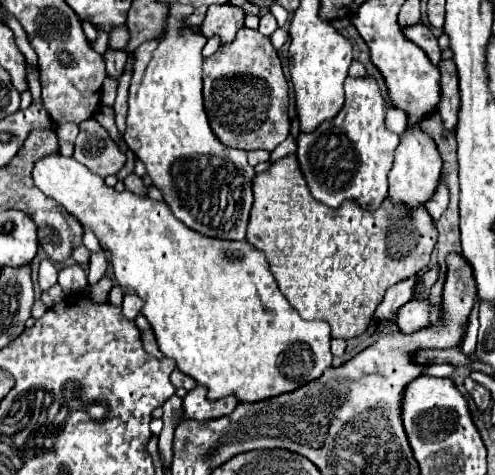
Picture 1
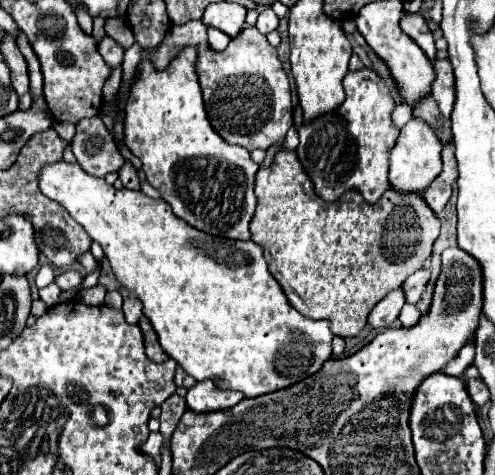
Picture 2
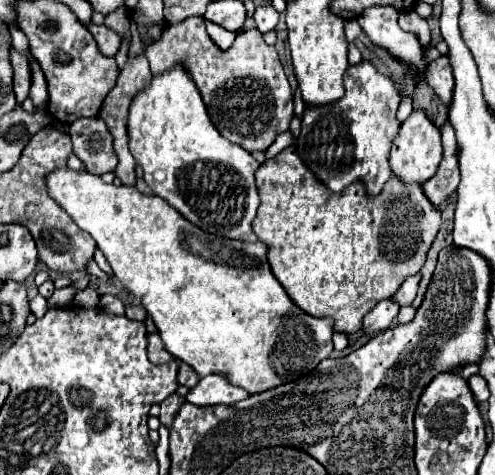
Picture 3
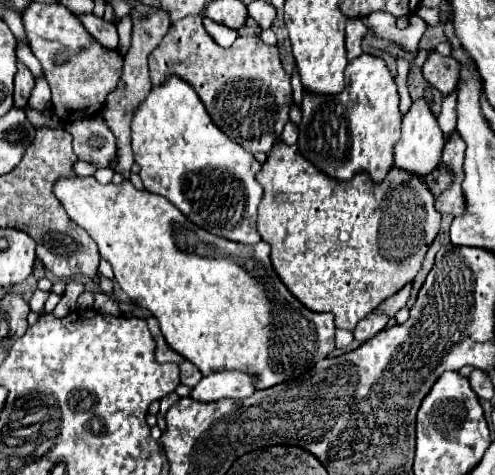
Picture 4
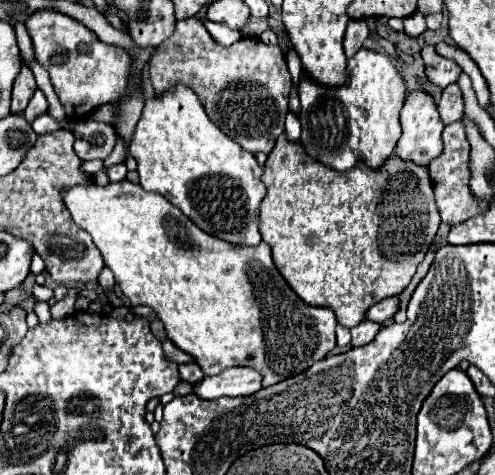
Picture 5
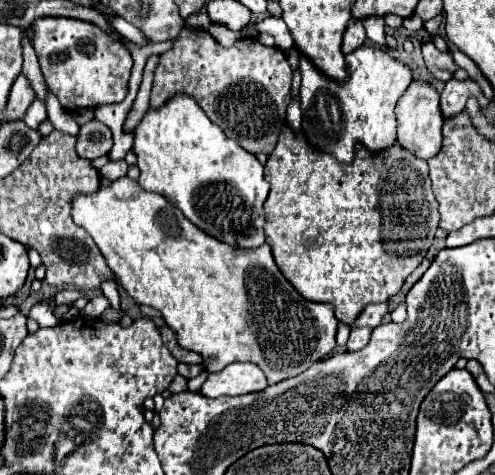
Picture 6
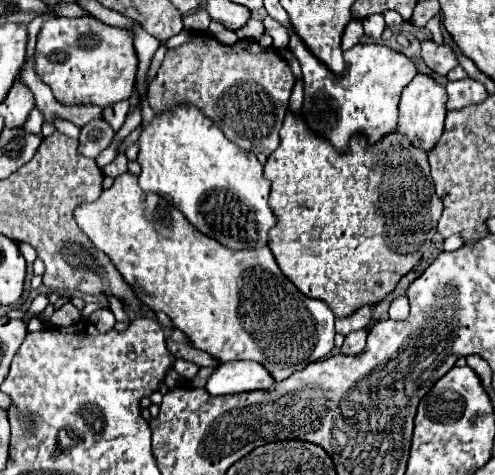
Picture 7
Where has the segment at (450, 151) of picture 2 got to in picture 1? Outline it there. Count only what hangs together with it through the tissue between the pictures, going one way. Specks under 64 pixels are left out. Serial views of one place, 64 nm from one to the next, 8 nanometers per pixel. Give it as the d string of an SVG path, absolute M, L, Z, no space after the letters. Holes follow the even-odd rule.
M440 180L438 182L438 190L432 194L432 198L428 200L428 204L426 204L426 208L428 208L428 212L434 216L434 222L442 216L442 212L448 208L448 188L446 188L446 184Z

